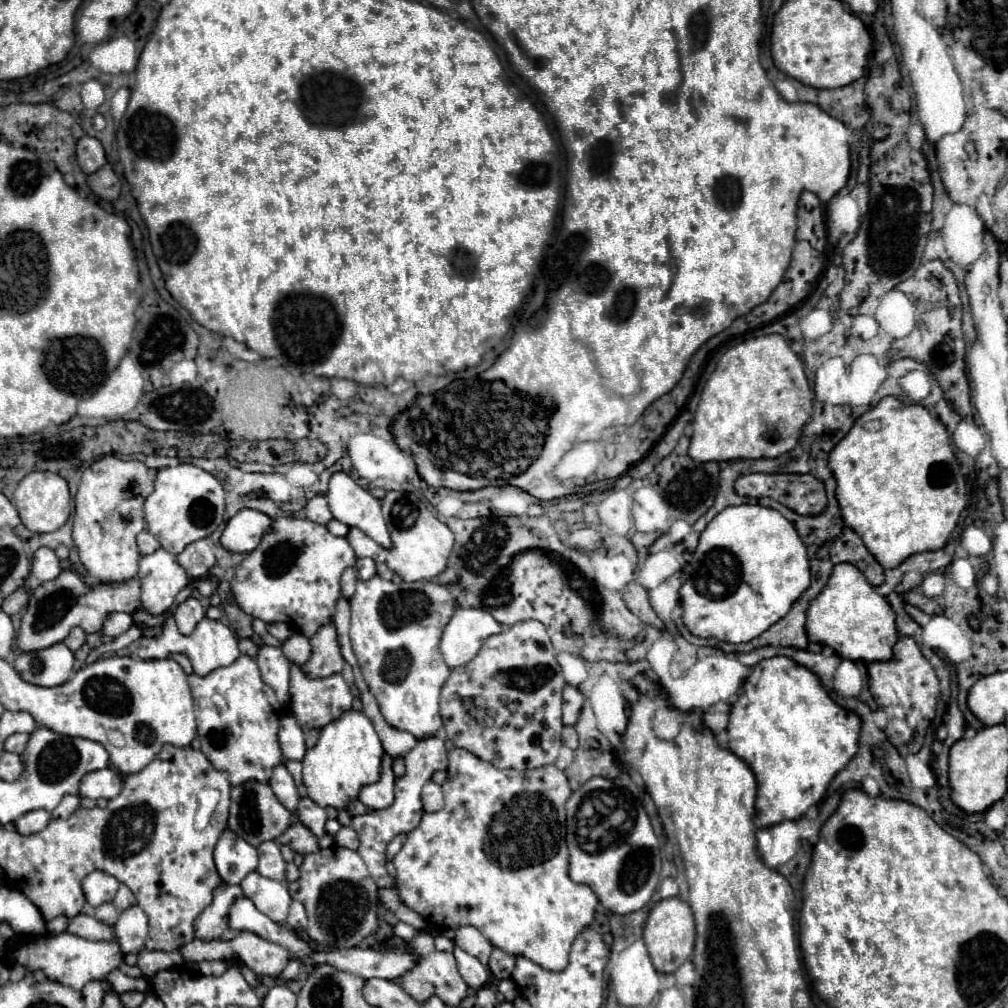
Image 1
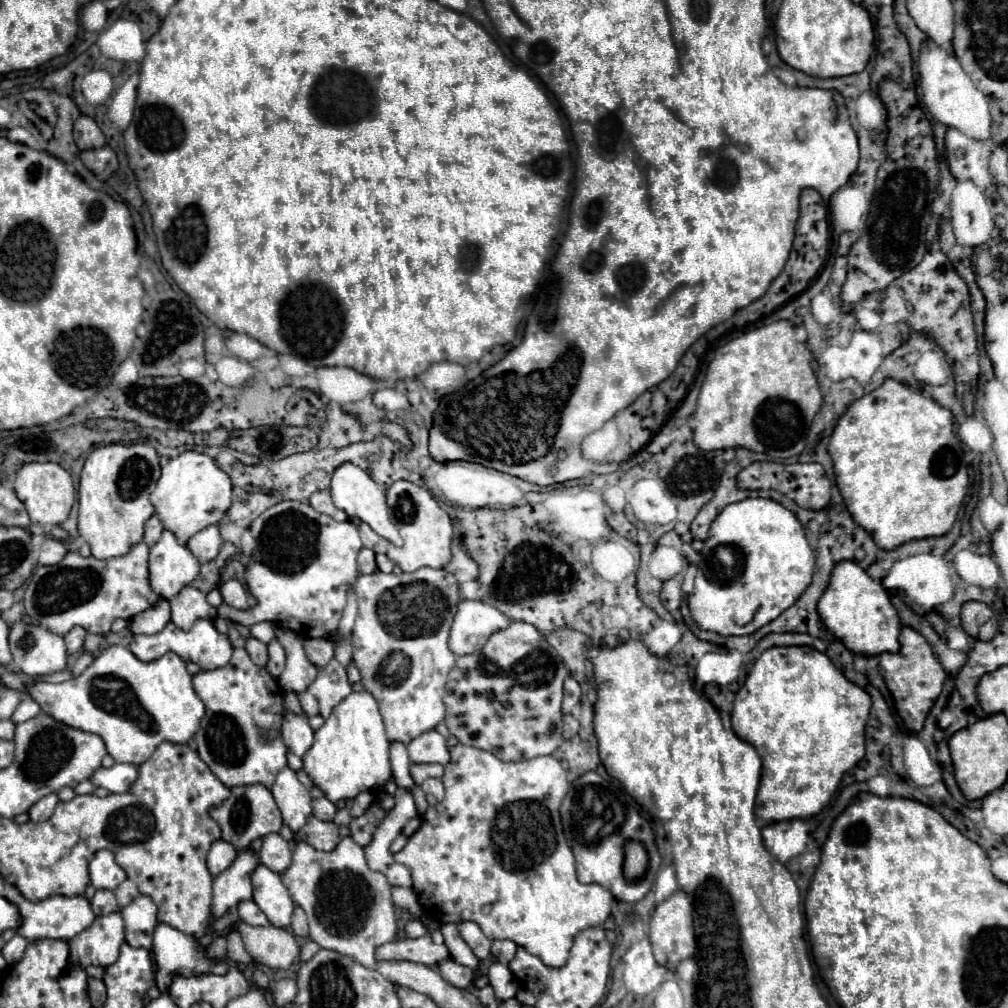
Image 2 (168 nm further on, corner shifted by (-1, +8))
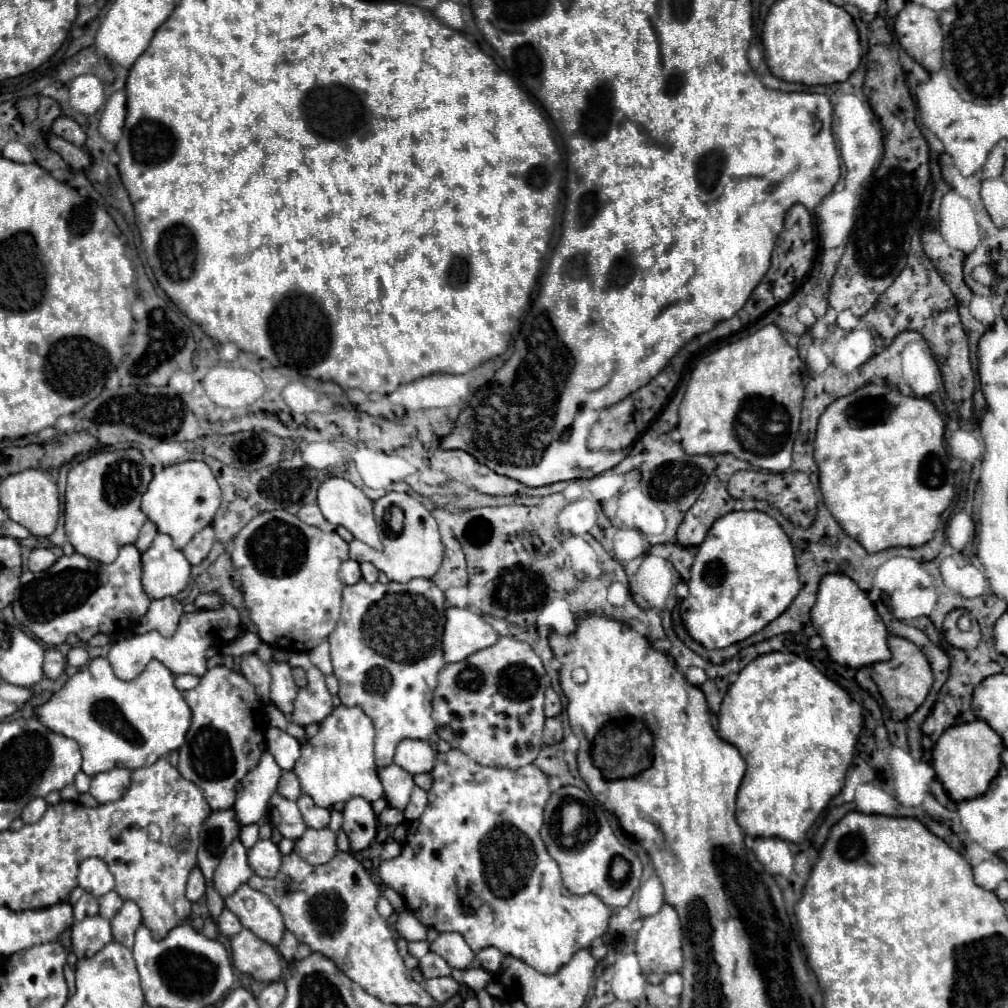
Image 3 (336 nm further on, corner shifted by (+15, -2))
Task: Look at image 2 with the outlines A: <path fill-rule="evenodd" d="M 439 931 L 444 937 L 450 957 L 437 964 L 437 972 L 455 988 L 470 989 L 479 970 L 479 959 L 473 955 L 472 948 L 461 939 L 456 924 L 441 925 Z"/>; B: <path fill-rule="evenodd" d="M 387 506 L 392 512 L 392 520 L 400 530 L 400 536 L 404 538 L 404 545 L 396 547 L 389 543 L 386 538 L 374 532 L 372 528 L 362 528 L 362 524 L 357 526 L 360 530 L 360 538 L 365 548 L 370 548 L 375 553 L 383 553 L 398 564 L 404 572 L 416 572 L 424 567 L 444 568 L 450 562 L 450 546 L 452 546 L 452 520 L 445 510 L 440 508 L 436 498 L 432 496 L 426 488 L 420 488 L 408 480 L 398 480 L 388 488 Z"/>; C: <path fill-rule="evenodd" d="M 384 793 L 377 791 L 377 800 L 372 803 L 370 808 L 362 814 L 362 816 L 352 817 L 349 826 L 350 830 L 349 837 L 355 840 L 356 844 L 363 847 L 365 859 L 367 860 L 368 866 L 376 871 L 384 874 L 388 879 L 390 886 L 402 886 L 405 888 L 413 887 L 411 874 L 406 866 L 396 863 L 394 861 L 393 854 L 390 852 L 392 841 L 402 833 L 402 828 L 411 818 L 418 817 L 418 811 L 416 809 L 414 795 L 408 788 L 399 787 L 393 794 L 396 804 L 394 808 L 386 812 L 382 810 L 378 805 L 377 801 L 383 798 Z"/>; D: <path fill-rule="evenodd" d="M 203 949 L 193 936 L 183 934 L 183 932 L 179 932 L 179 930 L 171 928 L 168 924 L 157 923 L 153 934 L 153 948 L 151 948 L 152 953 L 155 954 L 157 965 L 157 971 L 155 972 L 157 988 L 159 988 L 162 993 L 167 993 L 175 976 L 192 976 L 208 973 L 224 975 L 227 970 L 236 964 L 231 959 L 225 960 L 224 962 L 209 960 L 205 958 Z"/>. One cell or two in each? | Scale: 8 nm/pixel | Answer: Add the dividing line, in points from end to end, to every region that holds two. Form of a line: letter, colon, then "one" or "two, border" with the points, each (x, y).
A: two, border (450, 957), (457, 963), (465, 965), (476, 972)
B: one
C: two, border (386, 812), (375, 826), (371, 839), (363, 847)
D: one

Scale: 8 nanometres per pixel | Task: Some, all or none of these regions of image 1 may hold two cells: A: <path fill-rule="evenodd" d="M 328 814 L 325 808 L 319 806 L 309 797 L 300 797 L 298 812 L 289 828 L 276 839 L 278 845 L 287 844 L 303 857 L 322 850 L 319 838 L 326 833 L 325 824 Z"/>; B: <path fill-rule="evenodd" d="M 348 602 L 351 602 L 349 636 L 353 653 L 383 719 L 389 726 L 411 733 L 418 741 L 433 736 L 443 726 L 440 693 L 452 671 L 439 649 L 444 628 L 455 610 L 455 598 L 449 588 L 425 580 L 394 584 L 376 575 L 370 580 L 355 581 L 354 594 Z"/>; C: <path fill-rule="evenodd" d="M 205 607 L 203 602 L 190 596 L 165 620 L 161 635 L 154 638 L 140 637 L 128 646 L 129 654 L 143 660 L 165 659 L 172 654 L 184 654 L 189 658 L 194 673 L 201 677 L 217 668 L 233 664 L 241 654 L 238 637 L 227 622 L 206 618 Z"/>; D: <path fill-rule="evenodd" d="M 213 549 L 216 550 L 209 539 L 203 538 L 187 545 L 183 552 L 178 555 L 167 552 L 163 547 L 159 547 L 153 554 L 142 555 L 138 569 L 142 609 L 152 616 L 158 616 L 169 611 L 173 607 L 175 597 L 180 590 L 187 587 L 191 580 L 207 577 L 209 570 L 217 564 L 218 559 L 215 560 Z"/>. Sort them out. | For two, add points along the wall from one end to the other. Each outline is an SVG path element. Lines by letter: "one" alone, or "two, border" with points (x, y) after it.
A: two, border (294, 819), (306, 825), (319, 837)
B: one
C: two, border (171, 614), (176, 627), (184, 634), (190, 634), (205, 618)
D: two, border (177, 555), (176, 560), (191, 579)

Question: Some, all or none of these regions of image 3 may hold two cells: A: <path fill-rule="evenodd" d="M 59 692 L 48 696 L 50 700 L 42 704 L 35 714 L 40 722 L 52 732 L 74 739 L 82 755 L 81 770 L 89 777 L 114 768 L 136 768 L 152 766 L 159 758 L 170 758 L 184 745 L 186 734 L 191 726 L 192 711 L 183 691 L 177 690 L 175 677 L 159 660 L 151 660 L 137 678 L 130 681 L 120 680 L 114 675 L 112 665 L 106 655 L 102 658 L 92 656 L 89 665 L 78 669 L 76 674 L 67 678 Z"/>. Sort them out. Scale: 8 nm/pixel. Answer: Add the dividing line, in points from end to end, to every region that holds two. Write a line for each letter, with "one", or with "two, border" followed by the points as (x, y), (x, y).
A: one

